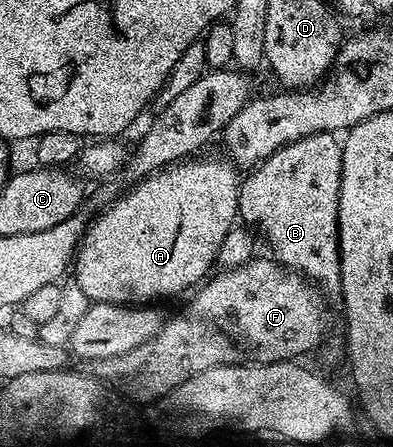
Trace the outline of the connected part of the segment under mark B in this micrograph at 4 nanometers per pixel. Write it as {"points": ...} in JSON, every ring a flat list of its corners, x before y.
{"points":[[334,133,310,134,273,152,273,156,256,166,239,184,242,225,260,235,263,233,271,249,268,250,270,257,294,270,320,291,338,291,341,280,339,197,342,159,343,143]]}

